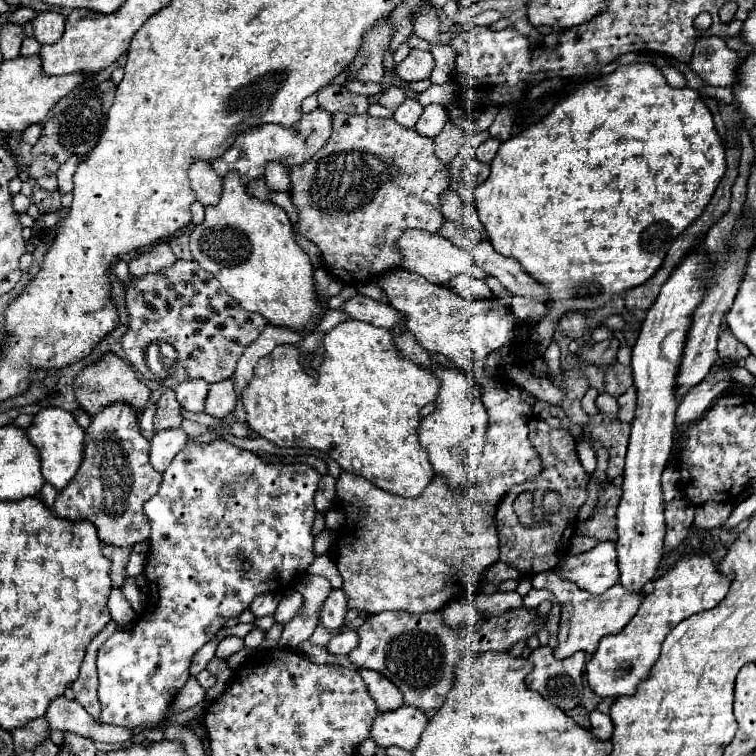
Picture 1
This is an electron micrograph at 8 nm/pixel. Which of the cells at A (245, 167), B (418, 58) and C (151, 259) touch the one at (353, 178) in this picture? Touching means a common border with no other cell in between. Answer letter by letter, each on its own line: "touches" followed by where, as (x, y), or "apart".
A: touches (321, 148)
B: apart
C: apart

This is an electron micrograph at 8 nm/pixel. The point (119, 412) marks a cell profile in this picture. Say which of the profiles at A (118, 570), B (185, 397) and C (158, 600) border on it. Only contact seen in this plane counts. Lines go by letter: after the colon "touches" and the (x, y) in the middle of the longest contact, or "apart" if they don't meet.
A: touches (117, 546)
B: apart
C: touches (143, 507)

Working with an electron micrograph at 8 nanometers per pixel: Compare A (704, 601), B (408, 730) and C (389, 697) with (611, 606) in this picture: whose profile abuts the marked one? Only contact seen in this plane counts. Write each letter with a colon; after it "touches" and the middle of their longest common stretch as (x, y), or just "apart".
A: touches (622, 629)
B: apart
C: apart

